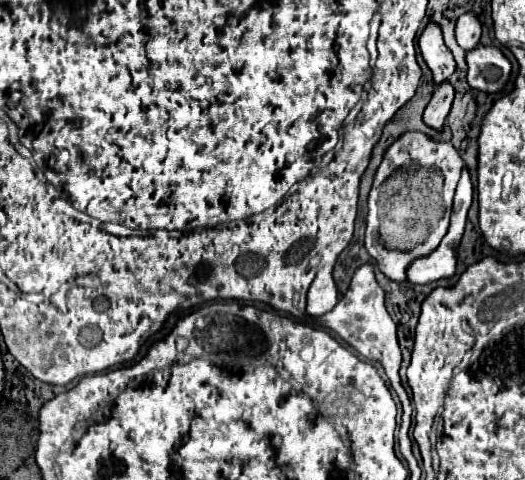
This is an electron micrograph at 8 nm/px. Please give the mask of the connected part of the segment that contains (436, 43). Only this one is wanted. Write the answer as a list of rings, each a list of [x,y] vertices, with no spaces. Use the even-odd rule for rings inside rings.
[[[430,22],[424,28],[424,32],[420,34],[418,46],[420,46],[424,62],[428,64],[428,68],[434,74],[434,82],[440,84],[444,80],[448,80],[452,76],[456,64],[454,64],[452,52],[448,52],[448,48],[442,40],[442,28],[438,24]]]

